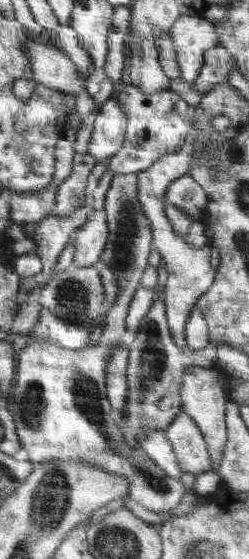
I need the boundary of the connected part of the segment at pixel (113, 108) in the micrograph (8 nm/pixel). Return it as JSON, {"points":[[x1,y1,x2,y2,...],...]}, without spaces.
{"points":[[108,98,99,108,87,147,87,153,95,157,97,163,114,157,122,149,127,126,126,114,116,98]]}

